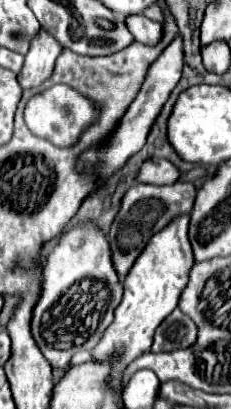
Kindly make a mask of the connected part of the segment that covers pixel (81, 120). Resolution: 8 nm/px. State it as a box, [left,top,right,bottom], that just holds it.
[25,84,97,148]

